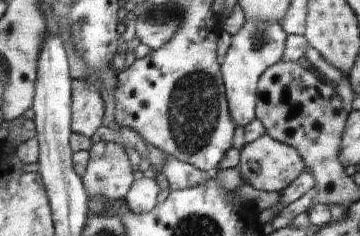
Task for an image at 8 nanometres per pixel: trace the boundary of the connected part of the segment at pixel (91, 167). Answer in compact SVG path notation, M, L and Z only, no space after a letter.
M101 141L92 145L89 153L88 167L82 178L84 186L87 187L88 197L91 199L91 202L98 200L108 200L109 202L123 200L135 182L127 150L118 143Z

